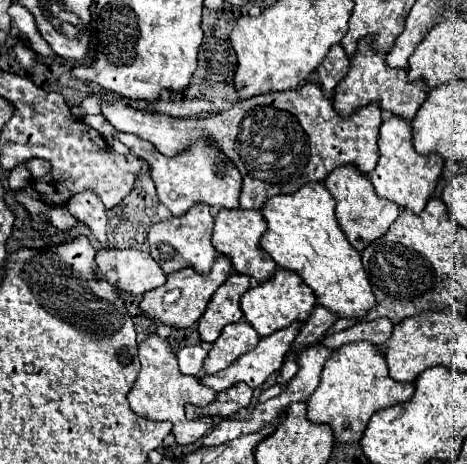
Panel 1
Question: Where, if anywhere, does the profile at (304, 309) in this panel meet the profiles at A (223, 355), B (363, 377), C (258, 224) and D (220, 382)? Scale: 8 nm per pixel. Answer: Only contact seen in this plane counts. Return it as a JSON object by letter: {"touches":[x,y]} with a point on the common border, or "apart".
{"A":{"touches":[252,327]},"B":"apart","C":{"touches":[268,278]},"D":{"touches":[282,328]}}

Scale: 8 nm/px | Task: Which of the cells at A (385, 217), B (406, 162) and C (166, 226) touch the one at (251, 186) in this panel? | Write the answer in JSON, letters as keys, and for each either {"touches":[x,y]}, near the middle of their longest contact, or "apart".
{"A":{"touches":[344,164]},"B":{"touches":[377,144]},"C":"apart"}

